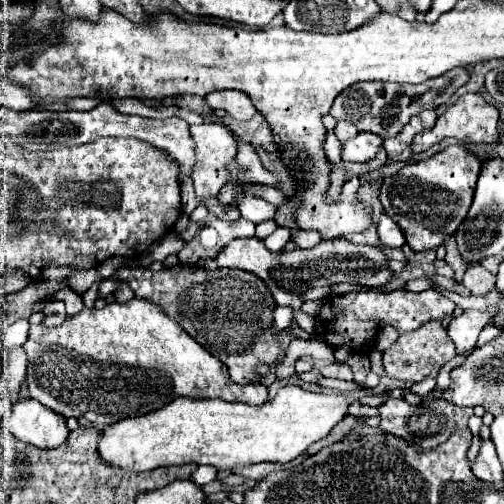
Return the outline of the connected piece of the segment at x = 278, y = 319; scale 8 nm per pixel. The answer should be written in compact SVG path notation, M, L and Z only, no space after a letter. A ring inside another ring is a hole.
M277 307L277 313L275 313L275 327L277 329L283 329L291 323L293 319L293 307Z

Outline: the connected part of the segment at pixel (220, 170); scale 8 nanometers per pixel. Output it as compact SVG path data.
M199 123L189 127L191 139L195 141L195 167L191 173L195 193L201 199L217 195L227 183L227 161L237 155L235 137L217 123Z

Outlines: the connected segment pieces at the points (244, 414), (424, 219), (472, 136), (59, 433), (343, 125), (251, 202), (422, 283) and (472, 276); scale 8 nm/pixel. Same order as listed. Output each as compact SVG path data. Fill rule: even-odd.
M285 385L277 391L277 395L263 405L247 405L247 403L227 403L223 399L191 399L179 397L165 405L155 413L147 413L143 417L133 417L127 421L119 421L103 429L99 441L99 453L103 461L111 465L119 465L131 471L149 471L167 465L213 465L217 469L239 469L263 461L289 463L301 453L307 451L309 445L327 437L331 429L349 415L349 403L341 393L311 393L297 385Z
M449 145L433 157L407 165L397 175L385 177L379 199L385 213L401 227L407 245L413 251L435 249L443 245L447 233L455 233L465 219L473 201L479 173L481 163L475 155L461 145Z
M465 93L463 97L459 97L459 101L455 105L451 105L443 115L437 117L435 127L419 133L413 143L411 143L411 151L413 153L421 153L425 149L429 149L431 145L439 143L445 137L453 137L461 143L495 143L499 133L497 133L497 121L499 121L499 111L489 105L481 95L477 93Z
M33 399L19 401L13 405L7 429L17 441L43 449L59 447L69 435L65 417L59 417L59 413L53 413L51 409L43 407Z
M337 121L337 125L335 125L335 135L337 135L337 139L341 143L351 139L351 137L355 137L357 133L359 133L359 129L353 123L349 123L349 121Z
M245 195L239 201L239 211L241 211L241 215L245 219L249 219L253 223L261 223L261 221L267 221L267 219L275 219L277 207L271 205L271 203L267 203L265 199Z
M424 278L424 279L415 279L408 281L403 286L403 289L412 292L421 292L429 288L433 288L435 286L437 286L437 283L435 283L432 279Z
M473 265L463 275L463 285L473 295L487 295L489 291L495 291L495 283L497 277L491 271L487 271L483 265Z

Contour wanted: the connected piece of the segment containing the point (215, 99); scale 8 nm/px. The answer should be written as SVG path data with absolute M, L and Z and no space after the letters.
M213 91L213 93L205 95L205 101L213 111L223 109L231 117L241 119L241 121L249 121L255 113L251 99L241 91Z

